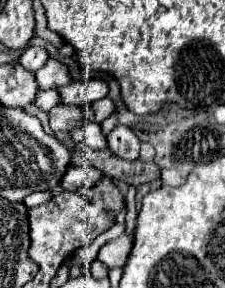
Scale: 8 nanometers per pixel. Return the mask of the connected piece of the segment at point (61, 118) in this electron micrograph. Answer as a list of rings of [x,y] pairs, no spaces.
[[[63,103],[55,105],[49,113],[49,127],[53,131],[63,131],[63,133],[69,133],[77,127],[81,127],[81,123],[85,121],[85,115],[83,115],[83,109],[77,109],[77,107],[67,107]]]

